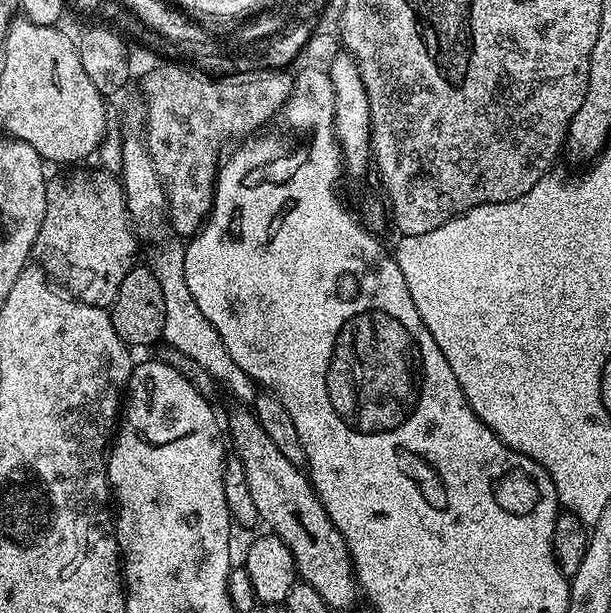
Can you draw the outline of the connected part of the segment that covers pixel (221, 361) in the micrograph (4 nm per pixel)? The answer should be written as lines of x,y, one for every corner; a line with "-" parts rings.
165,242
162,246
153,246
149,250
147,265
155,280
159,280
159,288
163,291
163,304
165,305
165,323
161,333
164,345
174,346
191,360
196,360
202,368
207,368
211,376
222,387
225,386
238,398
238,403
249,404
255,398
255,383
250,380
231,360
223,340
219,340
219,332
199,312
199,304
195,304
195,296
191,296
191,288
187,288
187,276
185,275
185,246
177,242

